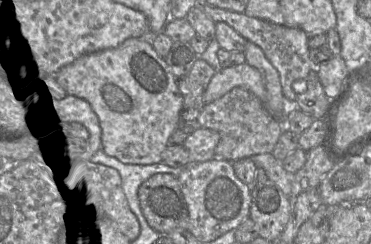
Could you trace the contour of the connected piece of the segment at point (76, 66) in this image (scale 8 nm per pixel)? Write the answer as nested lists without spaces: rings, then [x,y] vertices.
[[[130,37],[115,48],[83,54],[69,64],[43,70],[54,77],[65,93],[86,100],[98,117],[101,148],[104,153],[124,164],[150,165],[160,163],[162,153],[180,121],[183,96],[166,61],[154,50],[150,38]]]

